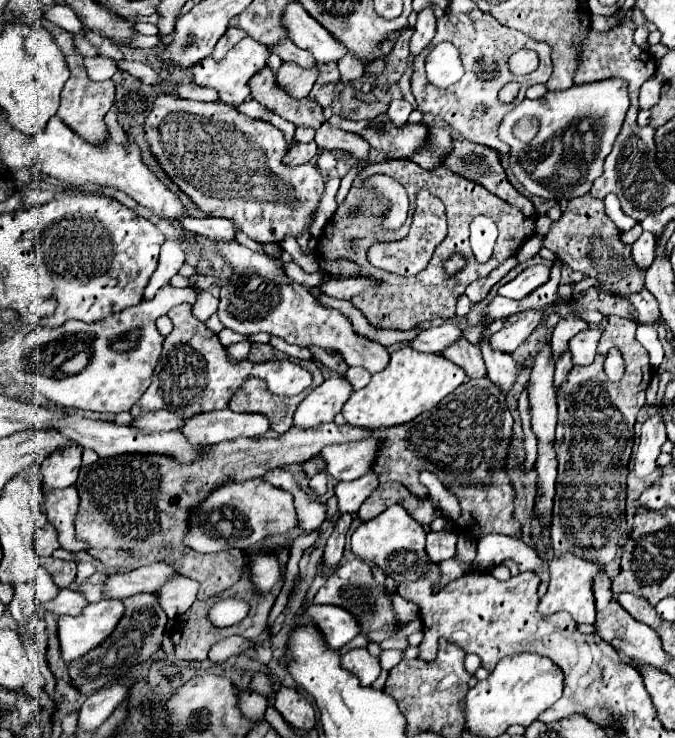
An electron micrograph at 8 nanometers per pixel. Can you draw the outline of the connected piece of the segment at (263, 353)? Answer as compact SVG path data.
M251 344L249 362L257 364L257 362L265 362L269 358L285 358L285 354L283 352L277 352L271 344Z

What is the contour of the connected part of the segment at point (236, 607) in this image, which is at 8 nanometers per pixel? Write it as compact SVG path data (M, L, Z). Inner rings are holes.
M227 598L227 600L219 600L211 612L209 612L209 620L215 624L215 626L233 626L237 622L241 622L249 612L249 606L247 602L241 602L241 600L233 600L233 598Z

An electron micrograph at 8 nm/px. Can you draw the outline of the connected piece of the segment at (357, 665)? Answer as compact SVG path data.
M353 648L347 654L343 654L343 668L351 670L355 676L359 676L363 686L371 686L381 672L379 658L369 654L367 648Z

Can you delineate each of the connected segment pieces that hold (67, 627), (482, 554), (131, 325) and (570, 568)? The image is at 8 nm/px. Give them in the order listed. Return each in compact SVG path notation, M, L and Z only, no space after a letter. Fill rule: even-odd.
M101 600L97 604L89 604L79 616L61 616L59 618L59 640L61 640L61 652L63 652L63 660L71 662L77 660L79 656L85 656L87 652L91 652L91 648L95 648L95 644L101 644L103 640L107 640L113 630L117 628L119 620L123 618L125 606L121 600Z
M483 534L477 538L477 558L475 558L477 570L487 572L499 566L503 560L513 560L519 572L537 570L545 564L539 556L535 556L533 548L529 548L523 540L515 540L513 536Z
M167 284L153 300L143 300L141 304L107 316L101 322L85 324L79 320L69 320L59 328L37 328L23 338L23 348L29 348L23 352L23 368L7 372L7 378L9 382L33 388L57 406L73 406L97 412L131 410L131 406L151 384L151 374L161 354L163 336L155 328L155 320L181 302L195 304L199 292L201 288L197 286L173 288ZM71 336L89 336L89 364L79 374L67 376L63 374L61 364L67 362L73 352L77 352L77 346L69 342Z
M565 554L563 558L553 558L549 562L549 572L551 572L551 580L549 580L549 590L547 594L541 598L539 602L539 612L541 614L555 614L555 612L569 612L573 616L573 620L577 624L595 624L595 596L593 596L593 582L595 576L599 576L603 570L583 562L571 554Z

